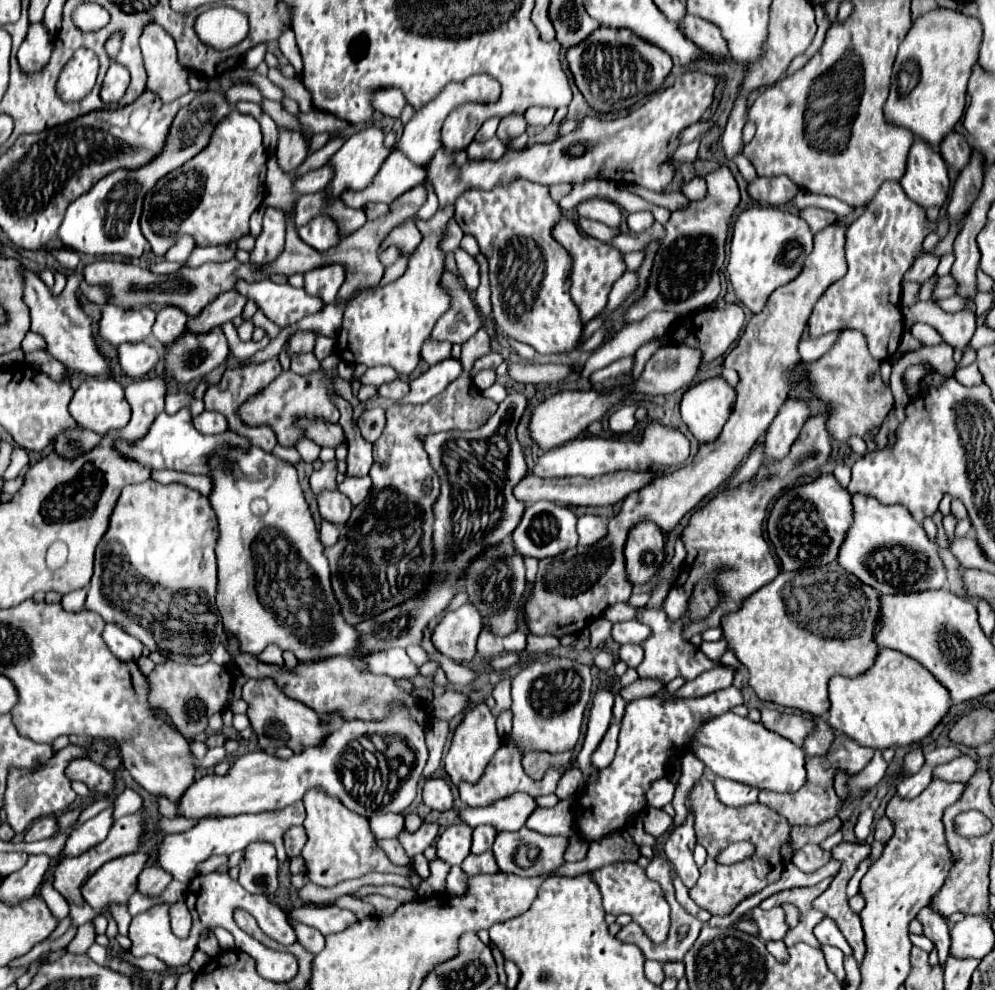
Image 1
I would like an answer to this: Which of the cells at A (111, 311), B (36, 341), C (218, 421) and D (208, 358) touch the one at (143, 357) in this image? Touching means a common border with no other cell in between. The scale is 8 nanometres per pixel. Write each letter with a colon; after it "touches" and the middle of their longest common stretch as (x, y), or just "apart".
A: touches (133, 342)
B: apart
C: apart
D: touches (160, 357)

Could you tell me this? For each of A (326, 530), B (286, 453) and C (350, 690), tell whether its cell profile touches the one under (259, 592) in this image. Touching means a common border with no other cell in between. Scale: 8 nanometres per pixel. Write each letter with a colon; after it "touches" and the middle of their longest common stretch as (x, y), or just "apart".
A: touches (320, 539)
B: touches (282, 458)
C: touches (239, 644)

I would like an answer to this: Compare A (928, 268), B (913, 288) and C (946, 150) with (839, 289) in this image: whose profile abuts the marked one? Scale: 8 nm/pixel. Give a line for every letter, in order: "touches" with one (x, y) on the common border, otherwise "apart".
A: touches (912, 264)
B: touches (900, 295)
C: apart

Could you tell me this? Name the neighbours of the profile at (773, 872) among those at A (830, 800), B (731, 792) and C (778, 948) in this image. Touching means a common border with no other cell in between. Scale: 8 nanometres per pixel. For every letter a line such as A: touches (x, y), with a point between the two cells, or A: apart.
A: touches (776, 811)
B: touches (726, 804)
C: apart

